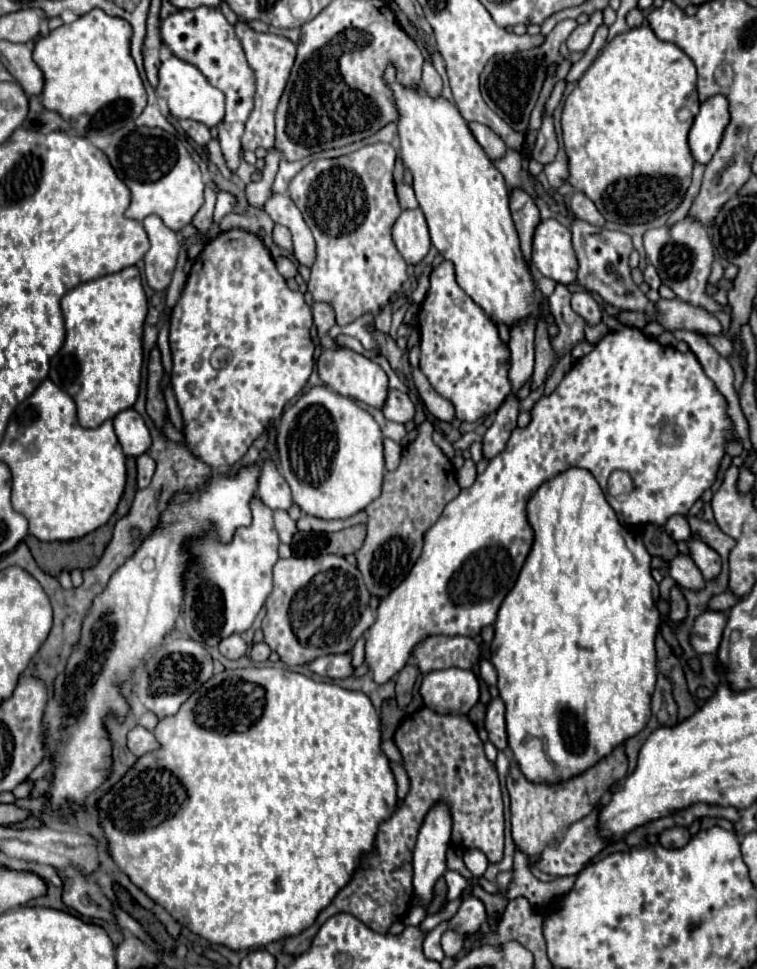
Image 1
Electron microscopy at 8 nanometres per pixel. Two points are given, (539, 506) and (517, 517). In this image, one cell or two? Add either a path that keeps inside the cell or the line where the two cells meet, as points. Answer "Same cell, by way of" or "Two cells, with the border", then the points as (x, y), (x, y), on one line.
Two cells, with the border (528, 556), (534, 540), (533, 527), (529, 524), (528, 519), (528, 503), (541, 484), (553, 480), (555, 476), (562, 474)

